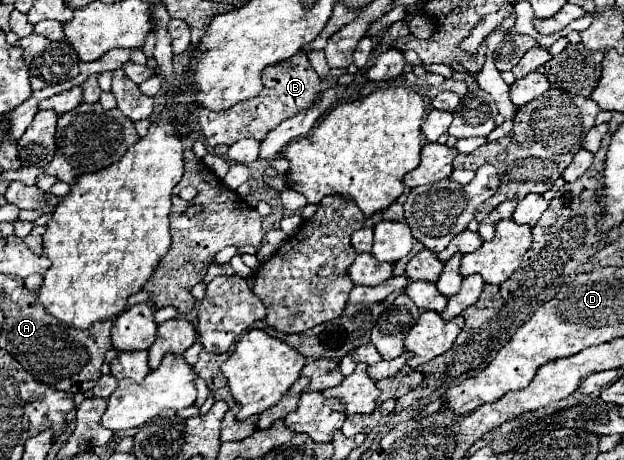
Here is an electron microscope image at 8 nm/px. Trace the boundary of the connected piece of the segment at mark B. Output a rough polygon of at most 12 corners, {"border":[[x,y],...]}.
{"border":[[307,55],[265,69],[265,89],[225,113],[199,107],[209,147],[269,129],[313,105]]}

